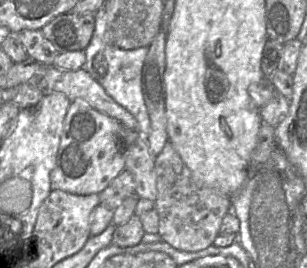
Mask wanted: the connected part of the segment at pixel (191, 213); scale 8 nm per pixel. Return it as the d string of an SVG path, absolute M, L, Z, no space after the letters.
M169 141L155 158L155 171L158 234L162 240L175 249L186 252L197 252L213 245L223 217L231 211L230 196L197 181Z

